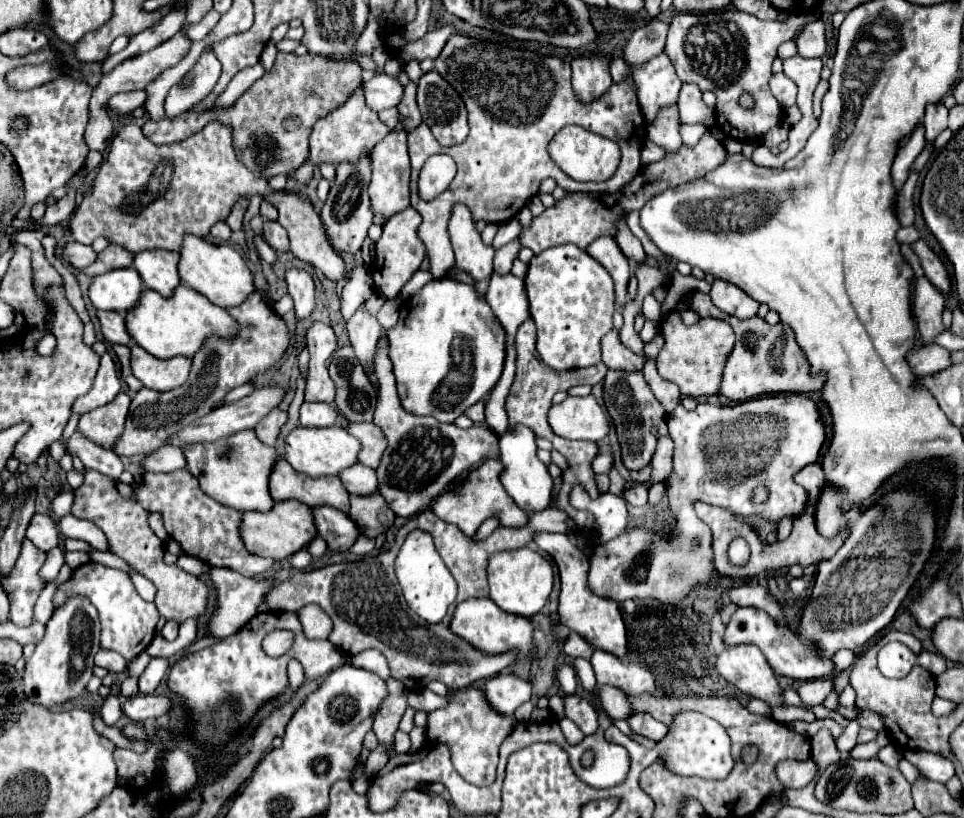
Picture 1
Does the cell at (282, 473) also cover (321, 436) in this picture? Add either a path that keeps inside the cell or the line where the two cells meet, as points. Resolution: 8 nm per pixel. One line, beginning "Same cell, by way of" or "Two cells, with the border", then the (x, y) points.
Two cells, with the border (281, 452), (285, 460), (296, 471), (304, 472), (313, 478), (321, 478), (324, 475), (338, 476)

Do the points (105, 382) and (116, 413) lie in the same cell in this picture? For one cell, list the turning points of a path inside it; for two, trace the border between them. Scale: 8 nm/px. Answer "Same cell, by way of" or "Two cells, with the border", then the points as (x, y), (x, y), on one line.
Two cells, with the border (79, 416), (88, 414), (98, 407), (111, 403), (116, 398), (116, 395), (119, 395), (120, 391), (125, 389)

